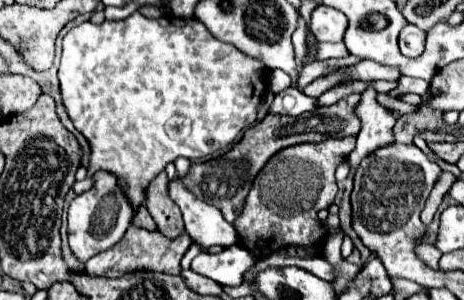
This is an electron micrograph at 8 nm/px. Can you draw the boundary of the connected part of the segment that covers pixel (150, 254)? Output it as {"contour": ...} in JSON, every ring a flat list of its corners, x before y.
{"contour":[[130,226,126,230,124,238,112,250,106,250,102,254,96,254,96,258,90,258,86,262,84,272,88,276,104,276,104,278,120,278,120,276,124,276,128,272,136,272,136,270,180,274,180,260,188,248,190,248,188,234,176,238,176,240,168,240,158,230,150,232,150,230,138,228,138,226]]}

